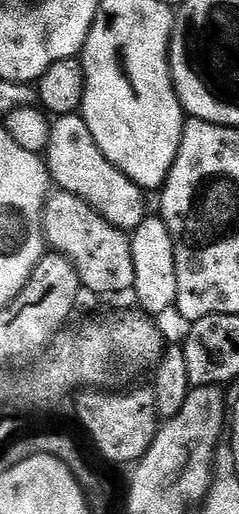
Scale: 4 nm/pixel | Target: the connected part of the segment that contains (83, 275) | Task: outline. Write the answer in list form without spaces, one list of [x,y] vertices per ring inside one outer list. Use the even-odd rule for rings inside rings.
[[[59,190],[49,195],[44,208],[44,234],[49,249],[62,252],[72,259],[72,265],[78,270],[81,285],[100,296],[112,296],[115,292],[131,293],[136,286],[136,267],[134,266],[134,254],[129,233],[121,228],[115,228],[110,221],[98,210],[94,210],[82,198],[78,198],[69,192]]]

